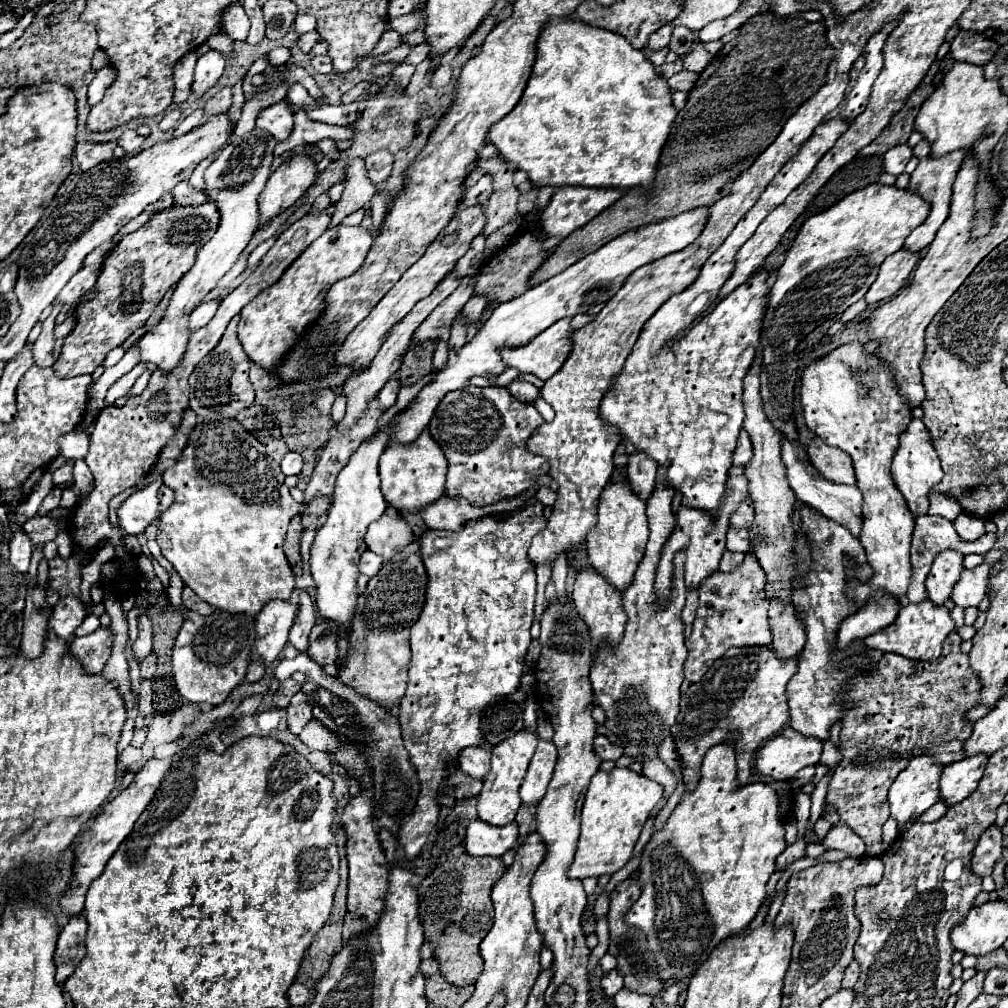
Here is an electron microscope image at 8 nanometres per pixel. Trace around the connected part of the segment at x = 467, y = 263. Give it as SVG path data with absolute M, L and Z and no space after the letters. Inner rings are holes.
M480 234L472 240L470 250L460 258L460 262L454 266L452 272L464 276L476 276L476 270L480 270L482 262L484 262L484 248L486 248L486 236Z

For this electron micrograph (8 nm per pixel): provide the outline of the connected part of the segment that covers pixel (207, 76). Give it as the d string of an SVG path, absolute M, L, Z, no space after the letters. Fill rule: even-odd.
M208 50L204 56L198 58L196 74L194 74L194 82L192 82L192 94L196 98L206 94L220 80L222 72L224 72L222 54L214 52L214 50Z

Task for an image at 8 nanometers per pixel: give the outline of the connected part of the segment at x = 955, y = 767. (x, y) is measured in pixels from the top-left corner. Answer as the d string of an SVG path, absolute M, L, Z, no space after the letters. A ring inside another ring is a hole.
M976 756L976 758L964 758L960 762L948 764L940 778L940 800L944 800L946 806L950 808L956 802L968 798L976 790L984 774L986 762L988 758Z

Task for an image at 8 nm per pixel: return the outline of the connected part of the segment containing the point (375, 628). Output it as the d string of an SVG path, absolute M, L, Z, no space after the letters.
M420 554L382 566L358 598L358 612L348 636L348 658L340 670L340 682L368 694L384 706L400 702L406 692L410 664L410 626L418 620L426 596L426 568Z

